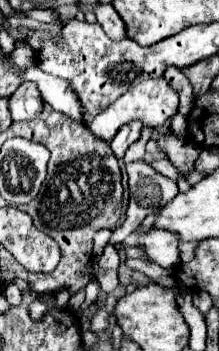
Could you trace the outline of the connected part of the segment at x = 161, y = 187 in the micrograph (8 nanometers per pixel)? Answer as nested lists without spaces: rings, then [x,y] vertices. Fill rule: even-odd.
[[[144,159],[126,165],[128,185],[130,185],[130,205],[126,211],[126,221],[114,229],[110,243],[122,243],[132,231],[138,229],[140,221],[162,209],[178,193],[172,179],[154,171]]]

